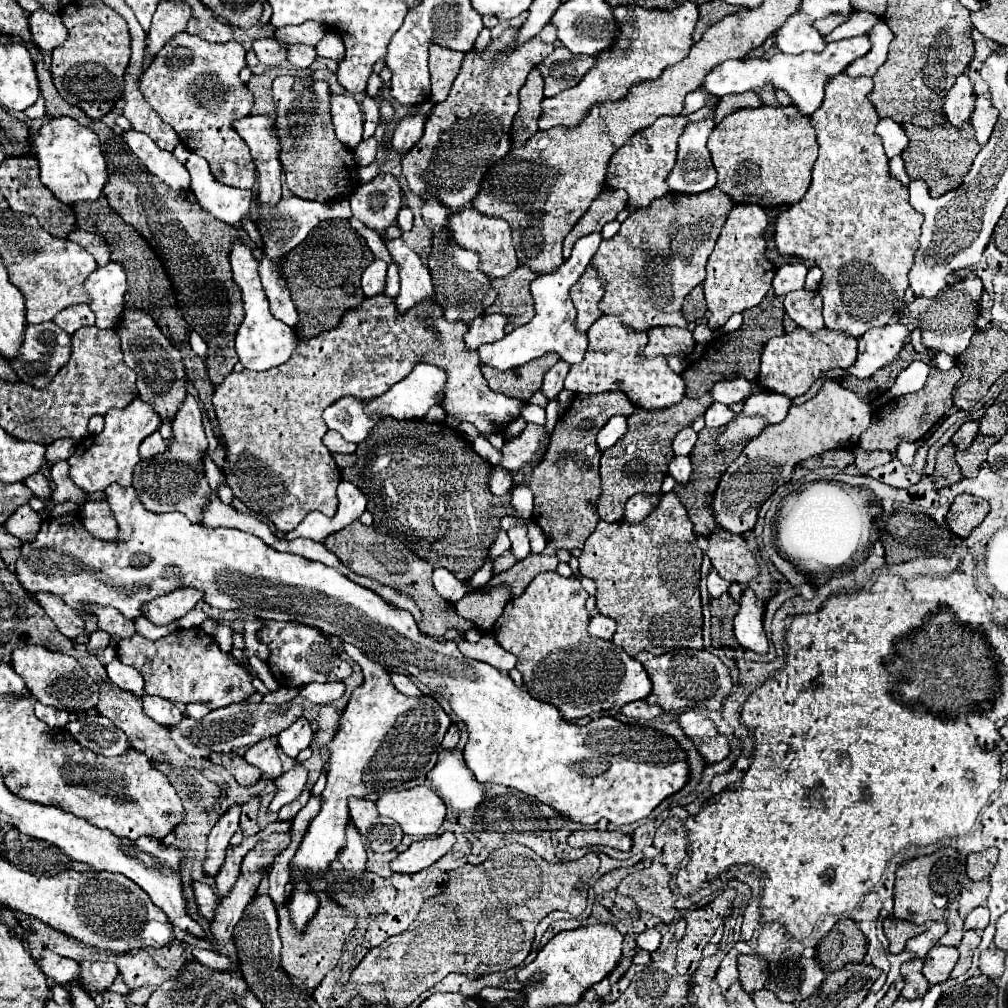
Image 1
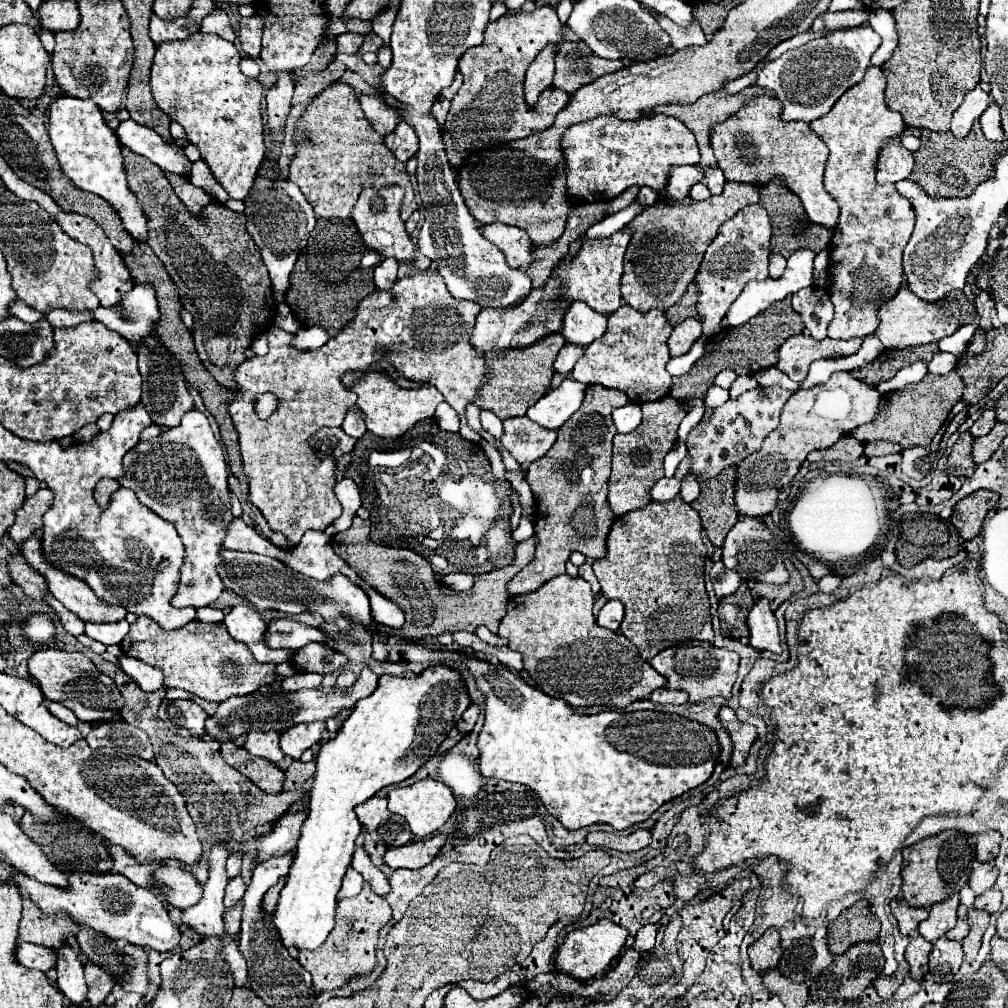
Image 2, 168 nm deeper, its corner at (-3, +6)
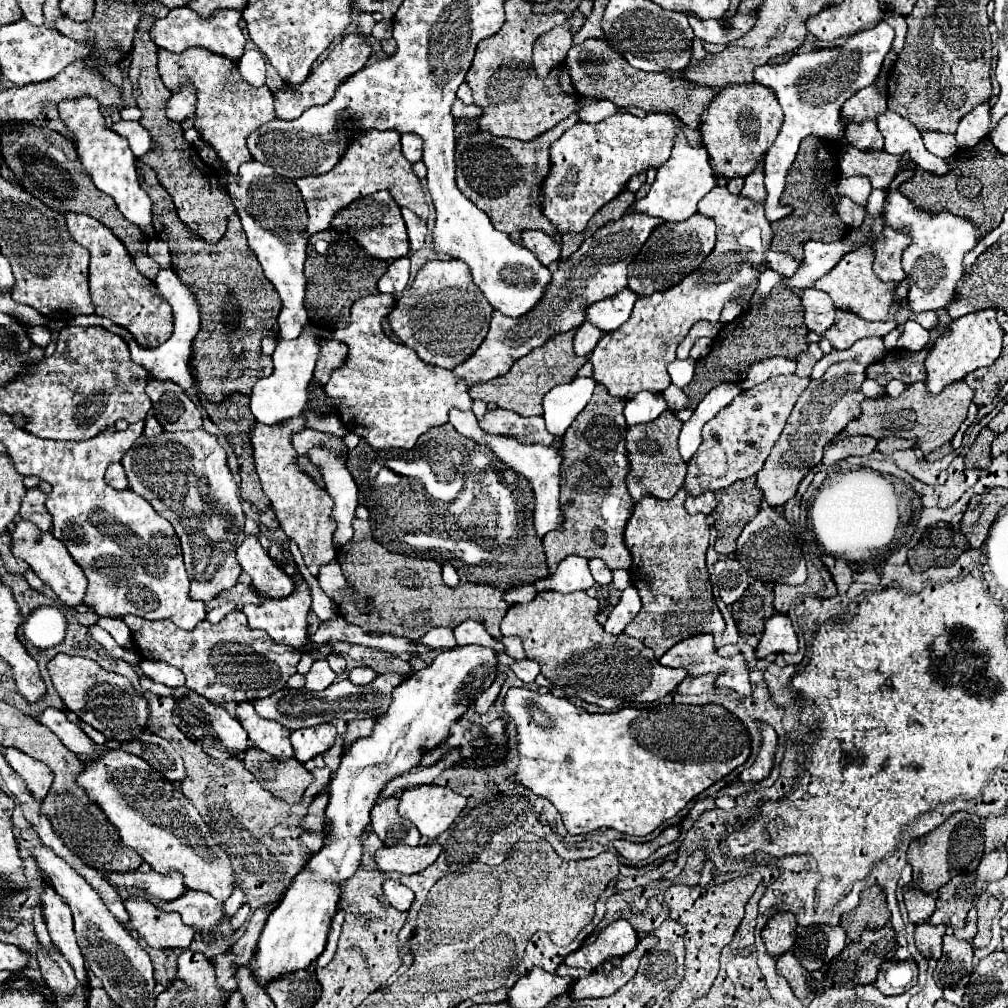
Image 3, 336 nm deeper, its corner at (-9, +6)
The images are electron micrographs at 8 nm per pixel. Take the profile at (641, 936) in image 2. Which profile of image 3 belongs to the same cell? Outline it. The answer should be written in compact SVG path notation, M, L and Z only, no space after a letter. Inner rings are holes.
M647 934L645 938L639 940L639 944L621 958L619 966L613 966L611 972L603 972L603 970L595 970L591 974L587 974L581 980L575 980L573 988L571 988L571 996L575 998L603 998L603 996L611 996L615 994L621 986L625 986L637 972L639 960L641 956L655 946L655 936Z

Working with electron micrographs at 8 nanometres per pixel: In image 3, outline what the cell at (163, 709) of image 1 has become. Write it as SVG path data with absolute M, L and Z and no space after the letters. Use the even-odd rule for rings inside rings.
M189 690L189 694L185 694L183 698L177 700L175 704L175 716L173 716L173 724L195 744L201 744L203 752L207 752L213 758L225 760L227 756L241 756L249 744L247 744L247 730L239 724L237 718L233 718L223 706L217 706L213 702L209 702L207 698L195 694Z

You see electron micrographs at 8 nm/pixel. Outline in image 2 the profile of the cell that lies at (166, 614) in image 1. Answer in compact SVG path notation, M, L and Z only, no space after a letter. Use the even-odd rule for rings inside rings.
M197 408L189 410L177 428L169 428L155 440L139 442L133 450L129 450L123 458L123 468L125 468L125 476L119 480L119 484L133 490L137 494L139 502L145 504L147 508L151 508L155 514L159 514L165 520L175 522L177 532L185 544L185 564L181 566L181 582L179 582L177 594L173 596L171 604L177 608L209 606L223 592L223 582L215 568L221 562L219 550L223 546L225 526L231 522L233 514L231 514L231 504L229 504L227 464L223 458L223 448L217 442L207 416L203 412L199 412Z

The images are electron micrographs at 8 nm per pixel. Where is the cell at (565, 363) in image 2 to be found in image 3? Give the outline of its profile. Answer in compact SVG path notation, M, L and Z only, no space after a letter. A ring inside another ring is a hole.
M591 322L581 324L581 326L577 328L577 336L575 336L575 354L577 354L577 356L587 356L587 354L591 354L601 336L603 336L603 332L601 332L599 328L595 328Z

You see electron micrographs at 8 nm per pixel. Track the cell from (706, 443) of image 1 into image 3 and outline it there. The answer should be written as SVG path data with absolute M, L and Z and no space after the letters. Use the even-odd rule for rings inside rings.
M745 478L731 484L725 490L715 492L717 508L711 512L717 528L715 552L733 554L737 538L741 530L749 524L749 520L759 512L763 494L755 484L755 478Z

